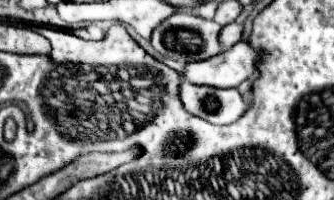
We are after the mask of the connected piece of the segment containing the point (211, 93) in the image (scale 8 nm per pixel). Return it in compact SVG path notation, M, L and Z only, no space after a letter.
M187 81L181 83L181 101L189 113L215 125L237 121L249 107L237 89L193 85Z

